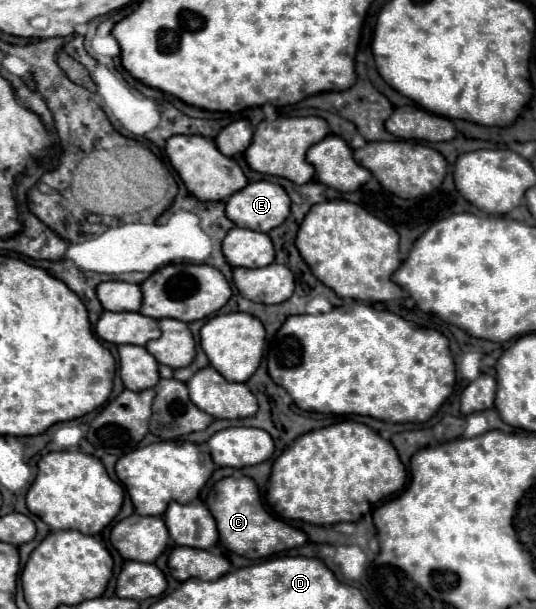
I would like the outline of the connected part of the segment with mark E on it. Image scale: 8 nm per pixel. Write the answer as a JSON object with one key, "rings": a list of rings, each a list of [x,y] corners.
{"rings":[[[270,181],[248,183],[226,201],[226,217],[238,227],[268,233],[282,225],[290,213],[290,197]]]}

